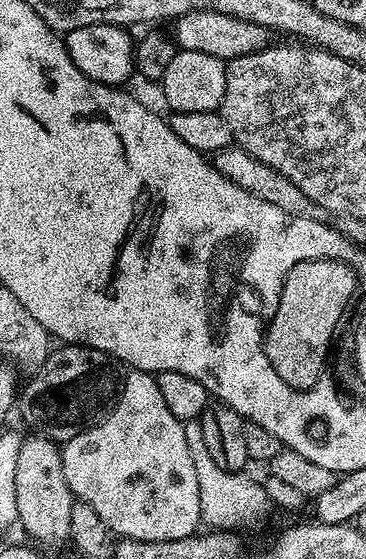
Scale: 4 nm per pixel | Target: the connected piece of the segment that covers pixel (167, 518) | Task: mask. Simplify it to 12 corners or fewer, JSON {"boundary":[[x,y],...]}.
{"boundary":[[129,369],[60,446],[63,479],[118,538],[202,524],[185,422]]}

